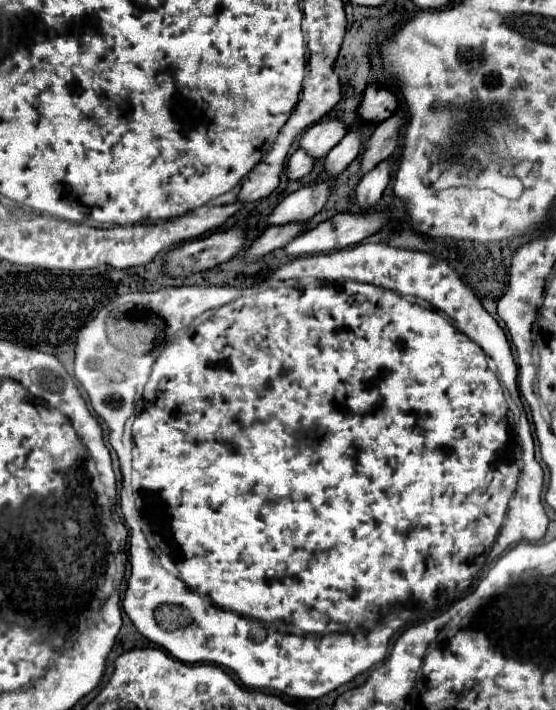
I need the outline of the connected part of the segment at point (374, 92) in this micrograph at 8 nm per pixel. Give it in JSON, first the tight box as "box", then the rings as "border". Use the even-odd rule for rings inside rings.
{"box":[358,83,398,121],"border":[[[370,83],[364,91],[364,99],[358,113],[364,121],[384,121],[396,111],[396,107],[398,97],[390,89],[378,83]]]}

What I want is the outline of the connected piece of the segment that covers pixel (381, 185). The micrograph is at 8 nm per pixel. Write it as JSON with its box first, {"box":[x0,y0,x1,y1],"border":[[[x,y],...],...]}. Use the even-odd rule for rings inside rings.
{"box":[356,159,392,207],"border":[[[392,159],[382,161],[372,171],[368,171],[366,175],[362,175],[362,179],[360,179],[358,187],[356,187],[356,199],[358,199],[358,203],[362,207],[374,205],[382,197],[386,185],[390,181],[390,175],[392,175]]]}

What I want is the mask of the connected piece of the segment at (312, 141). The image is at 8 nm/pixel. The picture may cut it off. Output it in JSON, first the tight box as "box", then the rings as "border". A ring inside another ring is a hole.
{"box":[300,119,346,159],"border":[[[340,119],[322,121],[312,125],[304,133],[300,147],[318,159],[318,157],[324,157],[332,147],[336,147],[344,135],[346,135],[346,123],[342,123]]]}

